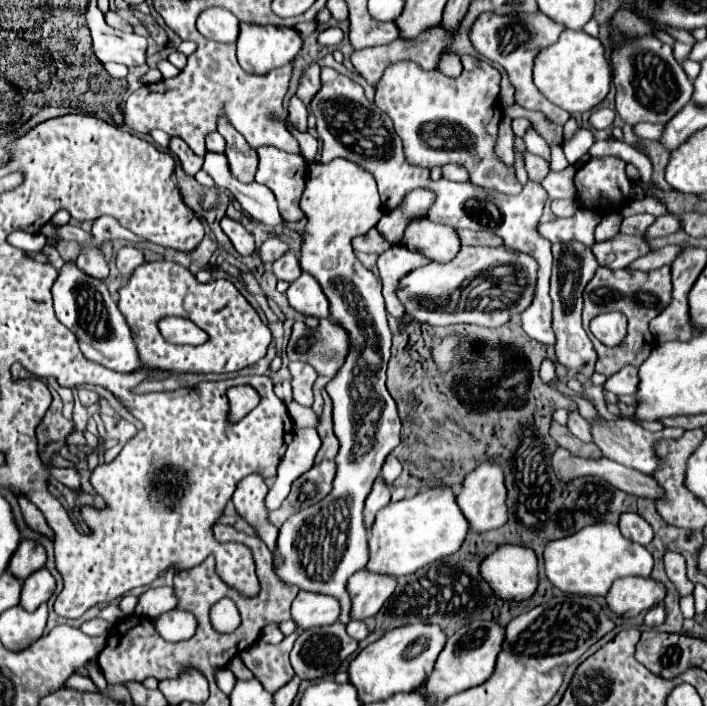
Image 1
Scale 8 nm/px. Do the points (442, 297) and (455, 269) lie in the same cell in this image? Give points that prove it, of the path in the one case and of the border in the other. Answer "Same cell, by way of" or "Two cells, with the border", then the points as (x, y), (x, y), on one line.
Same cell, by way of (447, 283)

